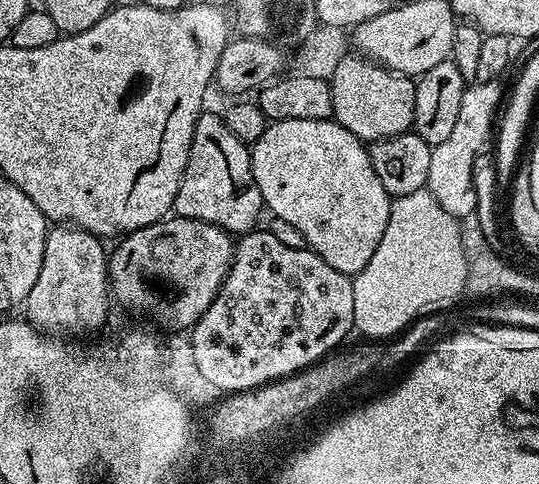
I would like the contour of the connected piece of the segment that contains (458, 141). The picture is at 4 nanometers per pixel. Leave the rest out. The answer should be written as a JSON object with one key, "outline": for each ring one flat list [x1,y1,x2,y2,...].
{"outline":[[475,81,468,84,461,95,461,112,457,115,457,124,453,126,452,133,445,138,445,143,431,150,426,190,433,195,433,199,437,199,437,203,441,203,445,211,449,211,449,215,457,219,470,218,480,204,475,194,475,160,483,144,492,140,497,114,505,97,505,89,503,91,501,86,499,81]]}

